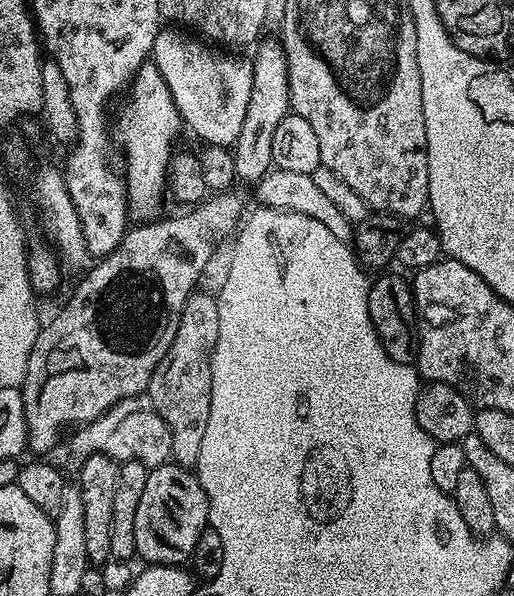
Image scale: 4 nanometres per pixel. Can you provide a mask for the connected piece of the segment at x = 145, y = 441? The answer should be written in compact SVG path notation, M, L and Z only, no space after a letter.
M147 395L122 399L98 419L81 424L79 428L68 445L68 457L76 467L83 465L85 459L93 457L95 453L106 455L117 463L137 461L148 470L165 464L172 456L170 427L166 427L162 415L158 415L154 403Z

